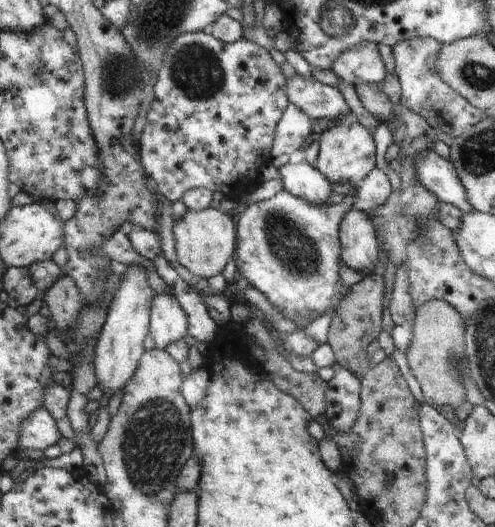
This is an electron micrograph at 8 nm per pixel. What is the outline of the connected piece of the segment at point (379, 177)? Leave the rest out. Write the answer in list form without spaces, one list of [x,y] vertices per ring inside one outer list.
[[[376,167],[366,174],[356,190],[354,204],[351,208],[364,212],[380,208],[391,191],[386,175]]]

